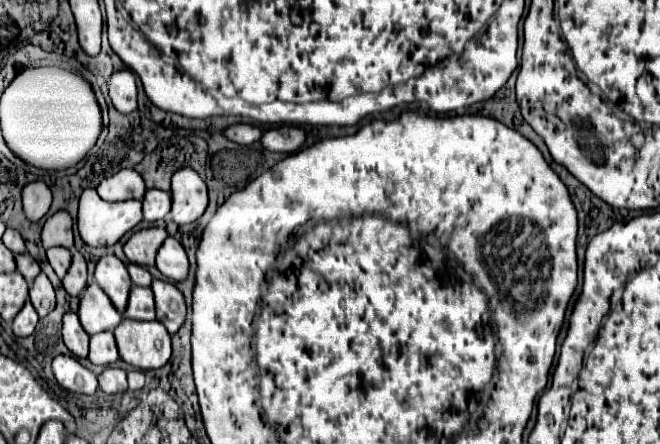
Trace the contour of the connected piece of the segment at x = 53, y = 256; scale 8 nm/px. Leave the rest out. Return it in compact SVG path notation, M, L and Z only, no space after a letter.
M51 247L51 249L47 249L47 259L49 259L51 267L55 269L57 277L63 279L65 273L69 271L69 265L71 265L71 253L63 247Z

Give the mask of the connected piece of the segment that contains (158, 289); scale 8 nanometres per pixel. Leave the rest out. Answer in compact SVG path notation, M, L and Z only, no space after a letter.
M155 279L151 285L155 293L155 303L157 303L157 319L167 327L171 335L179 331L179 327L185 321L185 299L183 293L177 289L175 283L171 281L159 281Z

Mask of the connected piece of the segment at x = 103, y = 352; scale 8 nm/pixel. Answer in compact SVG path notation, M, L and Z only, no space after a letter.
M97 333L91 337L91 349L89 349L89 361L93 365L111 365L119 359L117 345L113 339L113 333Z

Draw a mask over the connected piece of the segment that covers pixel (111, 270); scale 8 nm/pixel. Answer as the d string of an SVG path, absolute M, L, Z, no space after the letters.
M115 255L101 257L95 267L95 281L107 293L107 297L111 299L115 309L119 313L123 313L127 307L129 291L131 291L131 277L129 277L123 261L117 259Z

